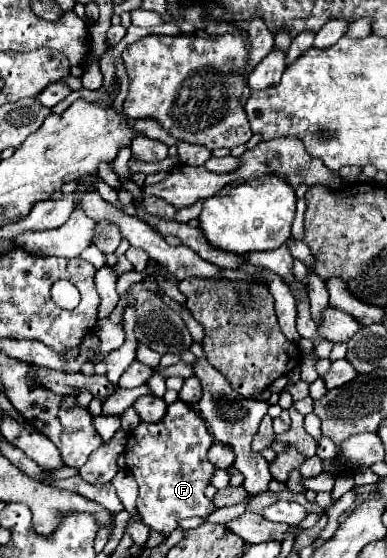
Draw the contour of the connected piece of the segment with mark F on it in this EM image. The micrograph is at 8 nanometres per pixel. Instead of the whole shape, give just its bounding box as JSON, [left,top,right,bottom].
[125,400,215,536]

